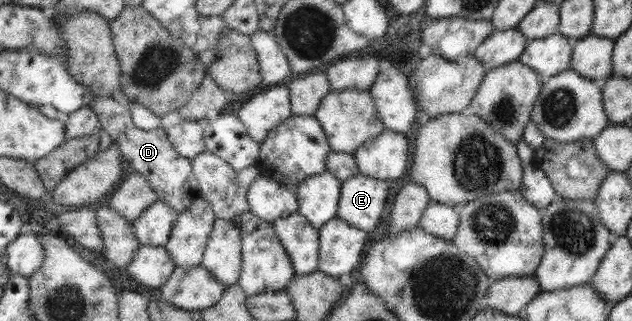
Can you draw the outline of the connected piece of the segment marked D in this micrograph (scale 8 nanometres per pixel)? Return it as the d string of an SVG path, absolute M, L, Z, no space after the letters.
M96 96L89 108L97 114L103 130L112 138L112 143L116 142L118 145L121 160L126 168L145 176L159 201L165 202L178 213L182 213L193 204L198 197L198 184L193 176L191 161L173 149L162 128L145 131L134 126L129 110L109 97Z

